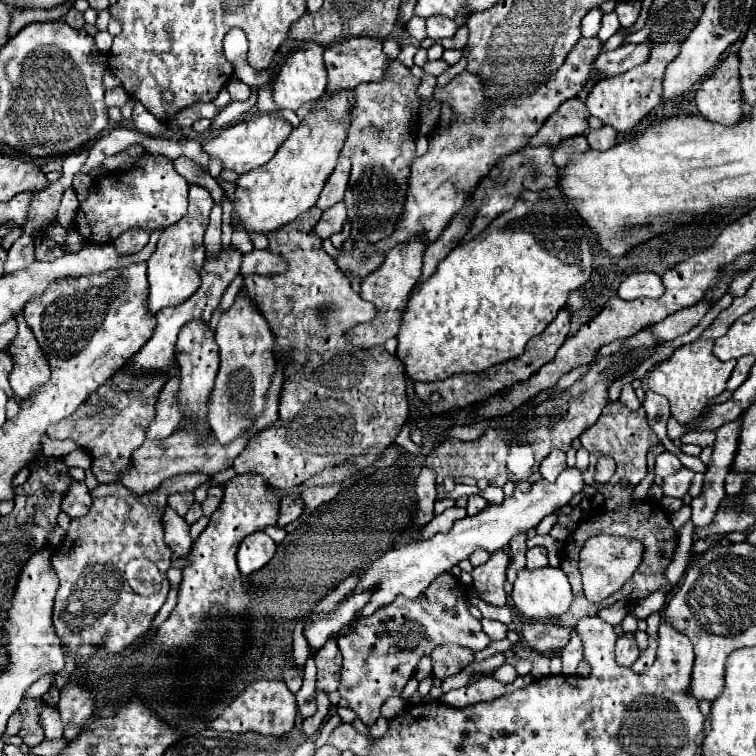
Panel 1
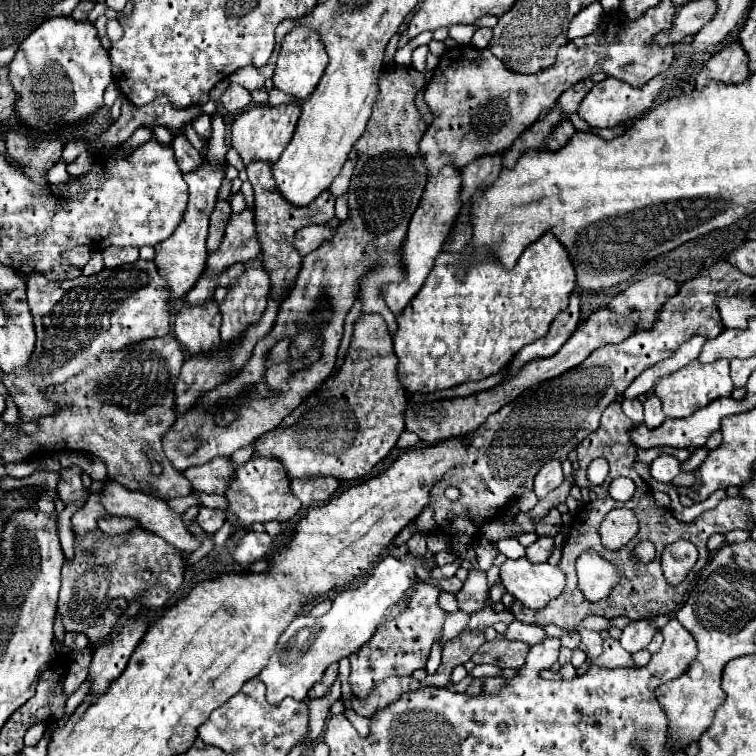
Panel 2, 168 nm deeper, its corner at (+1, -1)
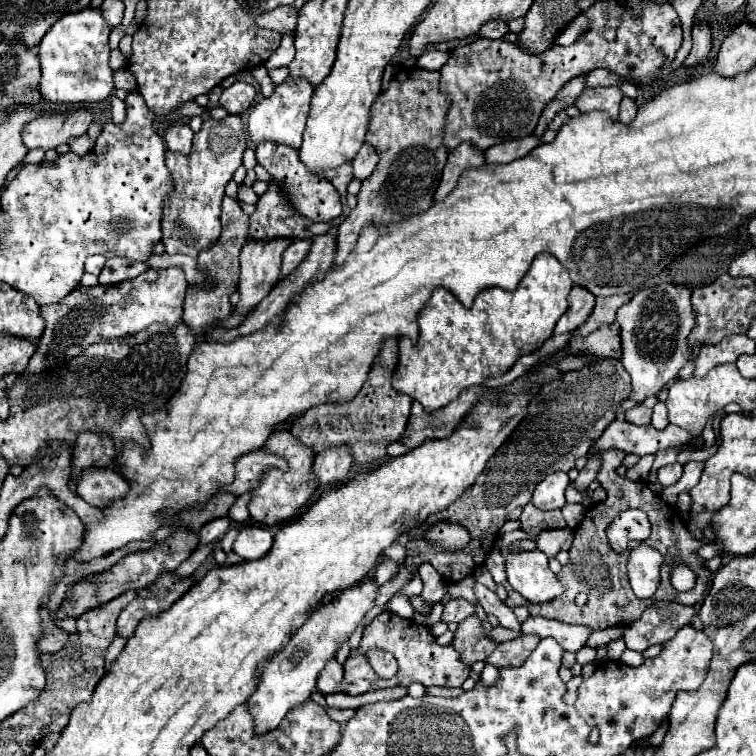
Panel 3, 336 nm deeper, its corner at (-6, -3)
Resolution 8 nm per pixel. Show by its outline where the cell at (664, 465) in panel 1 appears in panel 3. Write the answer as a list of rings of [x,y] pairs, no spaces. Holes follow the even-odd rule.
[[[680,463],[666,465],[666,467],[660,467],[660,469],[658,469],[658,481],[660,481],[662,487],[676,485],[680,477],[682,477],[682,465],[680,465]]]

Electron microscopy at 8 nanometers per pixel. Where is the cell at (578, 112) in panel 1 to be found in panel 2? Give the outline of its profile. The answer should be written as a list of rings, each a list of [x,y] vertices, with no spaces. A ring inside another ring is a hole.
[[[583,79],[583,81],[579,81],[575,87],[567,89],[567,91],[559,97],[557,107],[561,107],[561,111],[563,111],[563,119],[567,119],[569,113],[575,113],[575,111],[577,111],[579,103],[583,101],[583,97],[585,97],[585,93],[591,89],[591,85],[593,85],[591,79]]]

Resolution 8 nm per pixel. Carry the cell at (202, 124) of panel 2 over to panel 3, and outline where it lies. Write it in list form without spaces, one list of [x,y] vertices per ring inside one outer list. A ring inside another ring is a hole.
[[[226,115],[222,121],[208,119],[202,123],[202,129],[194,135],[194,145],[190,155],[166,151],[166,167],[172,175],[172,195],[164,199],[164,215],[162,215],[162,243],[166,245],[166,253],[182,253],[190,257],[198,257],[198,253],[210,247],[220,237],[220,203],[224,197],[224,187],[232,179],[234,171],[242,165],[242,153],[248,147],[246,129],[242,127],[240,115]]]

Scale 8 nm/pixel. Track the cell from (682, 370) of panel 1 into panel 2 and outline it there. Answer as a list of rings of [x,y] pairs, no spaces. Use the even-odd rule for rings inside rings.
[[[695,359],[689,365],[685,365],[683,369],[661,377],[659,383],[655,385],[655,395],[661,399],[663,413],[667,417],[689,417],[697,409],[709,405],[711,401],[715,401],[719,397],[731,397],[731,391],[733,391],[733,383],[729,377],[727,359],[717,359],[713,363],[701,363]]]

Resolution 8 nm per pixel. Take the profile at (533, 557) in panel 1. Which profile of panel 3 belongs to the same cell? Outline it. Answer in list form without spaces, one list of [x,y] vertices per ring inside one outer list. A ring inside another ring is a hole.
[[[570,527],[564,529],[548,529],[536,535],[536,545],[542,553],[546,553],[548,557],[554,557],[558,551],[562,549],[570,549],[574,539],[574,531]]]

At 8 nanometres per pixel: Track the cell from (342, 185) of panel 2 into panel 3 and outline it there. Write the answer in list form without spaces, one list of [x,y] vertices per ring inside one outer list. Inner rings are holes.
[[[364,143],[362,149],[356,153],[356,159],[352,161],[352,167],[354,167],[354,177],[364,181],[372,171],[374,167],[378,165],[378,153],[374,151],[372,145]]]

